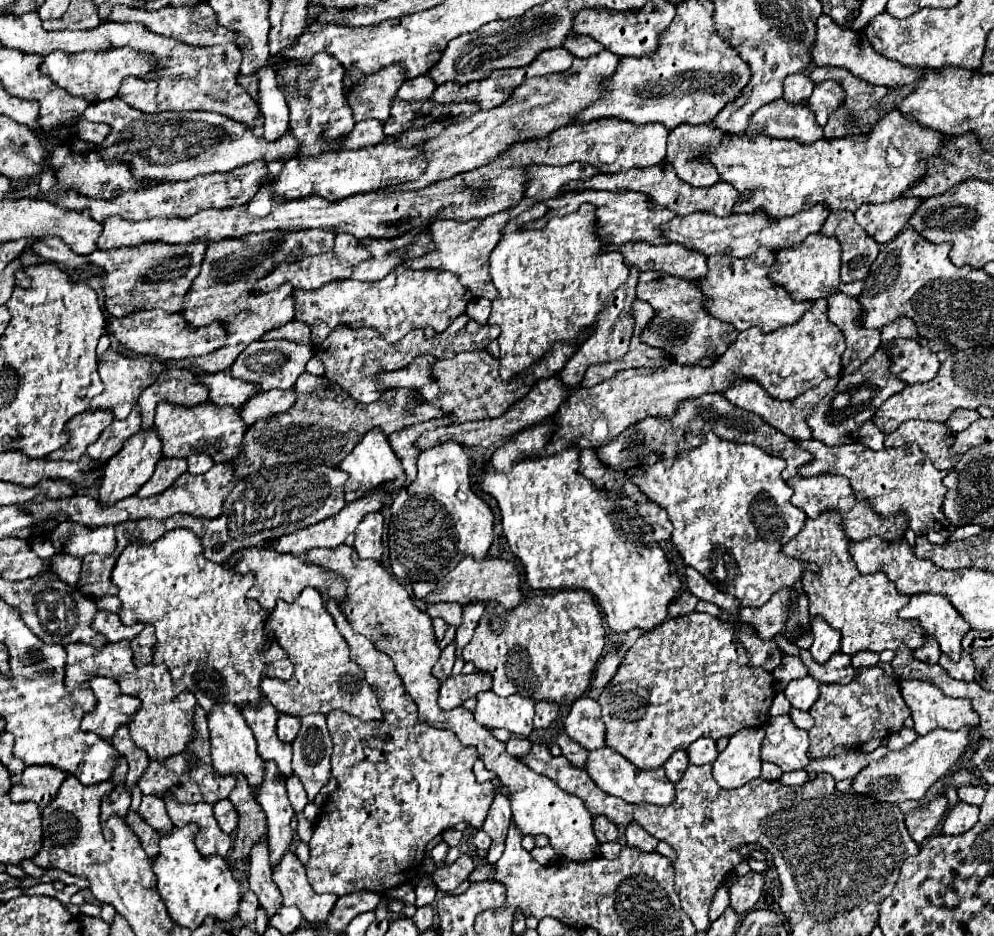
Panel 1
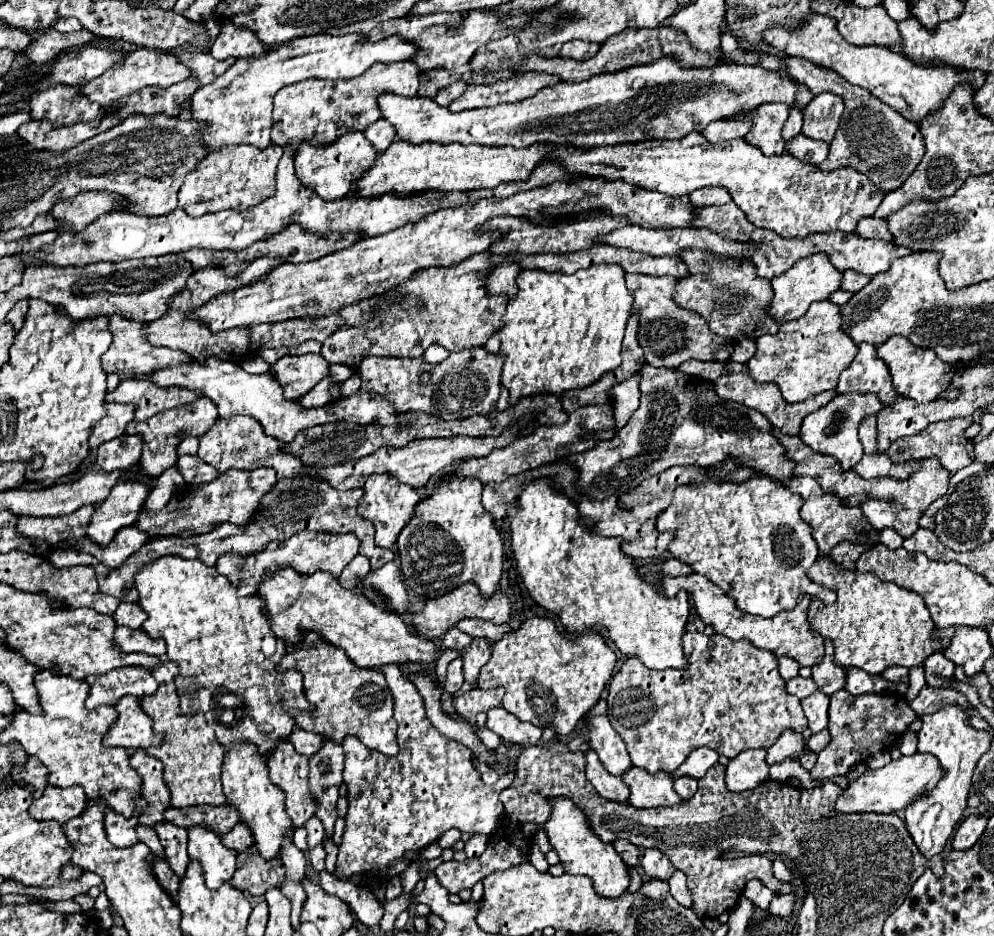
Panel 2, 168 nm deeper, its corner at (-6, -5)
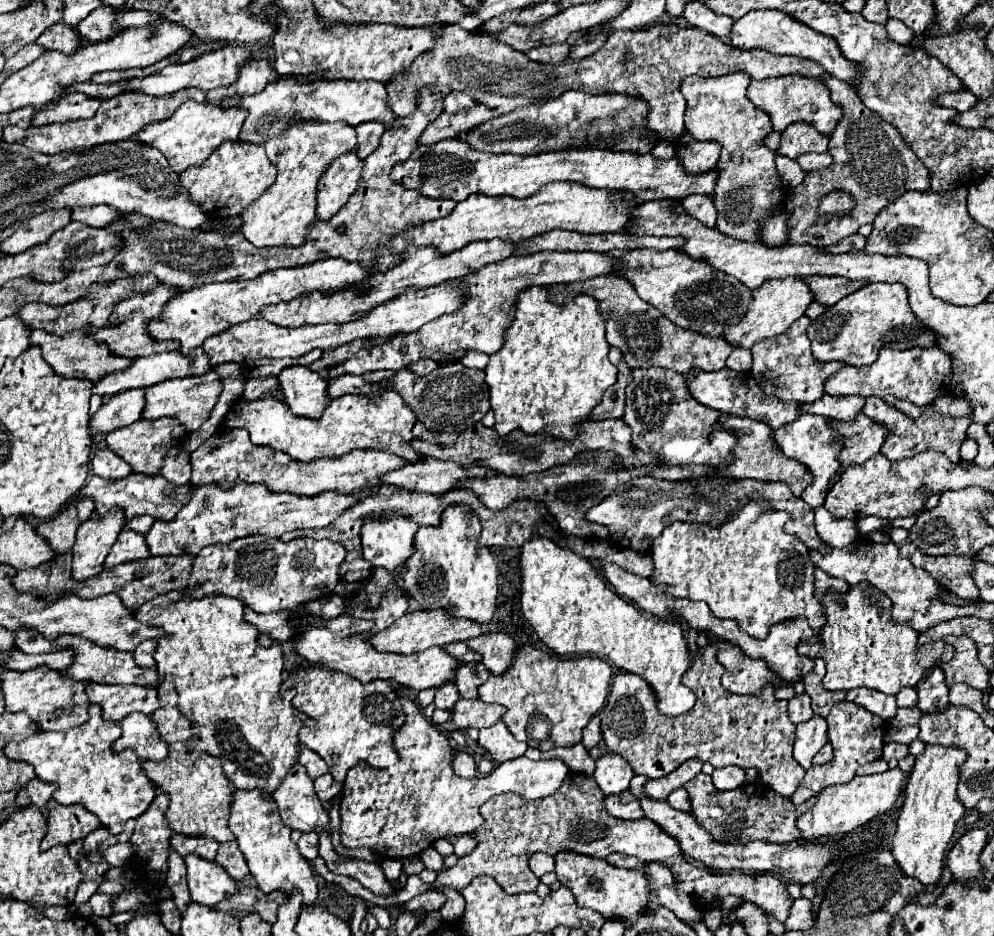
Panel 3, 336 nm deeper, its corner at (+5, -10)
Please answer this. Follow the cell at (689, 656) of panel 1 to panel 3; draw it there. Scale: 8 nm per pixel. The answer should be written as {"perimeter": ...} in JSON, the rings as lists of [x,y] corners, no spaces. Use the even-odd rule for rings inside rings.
{"perimeter":[[[716,642],[698,648],[692,654],[690,668],[682,680],[690,680],[696,704],[680,716],[660,714],[656,708],[654,688],[640,676],[618,672],[612,678],[606,706],[600,712],[602,738],[610,752],[620,754],[634,770],[648,778],[662,778],[676,770],[684,760],[698,758],[710,762],[714,768],[740,766],[744,770],[756,768],[762,782],[782,796],[792,796],[802,782],[806,770],[794,760],[794,728],[788,718],[786,700],[774,698],[774,686],[764,686],[760,694],[732,694],[720,684],[725,668],[716,658]]]}

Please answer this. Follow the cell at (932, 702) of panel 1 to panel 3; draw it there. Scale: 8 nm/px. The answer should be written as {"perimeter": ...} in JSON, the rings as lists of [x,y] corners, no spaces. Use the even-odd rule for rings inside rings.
{"perimeter":[[[924,744],[924,752],[916,756],[910,780],[904,790],[904,802],[898,812],[898,828],[892,840],[892,852],[904,874],[918,878],[928,890],[940,880],[944,856],[956,822],[966,814],[964,804],[956,798],[956,784],[960,766],[966,762],[968,752],[958,746]]]}

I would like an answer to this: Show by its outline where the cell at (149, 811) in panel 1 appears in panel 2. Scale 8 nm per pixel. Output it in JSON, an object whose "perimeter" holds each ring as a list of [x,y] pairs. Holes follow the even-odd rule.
{"perimeter":[[[163,821],[159,825],[153,827],[161,839],[161,845],[165,847],[165,857],[167,863],[171,865],[171,869],[175,871],[177,877],[183,877],[185,869],[187,869],[187,829],[179,829],[175,825],[171,825],[169,821]]]}

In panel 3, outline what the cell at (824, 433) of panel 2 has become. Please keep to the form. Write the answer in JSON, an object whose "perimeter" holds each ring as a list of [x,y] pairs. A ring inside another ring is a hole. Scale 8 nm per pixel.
{"perimeter":[[[802,414],[796,422],[792,422],[788,426],[782,426],[780,430],[774,430],[774,440],[782,448],[782,452],[788,458],[794,458],[794,460],[802,462],[814,476],[814,482],[802,494],[802,500],[812,508],[818,508],[818,506],[824,504],[824,498],[826,498],[828,488],[830,488],[830,480],[840,470],[838,454],[844,448],[844,438],[840,438],[836,434],[830,420],[832,418],[824,418],[824,416],[816,416],[816,414]]]}

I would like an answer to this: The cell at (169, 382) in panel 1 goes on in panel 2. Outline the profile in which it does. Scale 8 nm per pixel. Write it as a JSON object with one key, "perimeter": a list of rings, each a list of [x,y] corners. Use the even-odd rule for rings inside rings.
{"perimeter":[[[201,397],[197,401],[193,401],[191,405],[181,405],[175,409],[167,409],[143,423],[139,421],[131,421],[125,429],[127,435],[139,435],[143,439],[143,451],[141,451],[141,471],[151,475],[151,477],[159,477],[159,473],[167,471],[171,465],[177,463],[177,445],[193,435],[193,437],[201,437],[203,433],[207,433],[207,429],[211,429],[211,425],[217,421],[217,409],[215,403],[207,397]]]}

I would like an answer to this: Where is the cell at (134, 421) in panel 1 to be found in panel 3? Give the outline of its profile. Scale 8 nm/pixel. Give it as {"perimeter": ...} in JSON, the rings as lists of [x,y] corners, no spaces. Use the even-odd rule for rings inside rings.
{"perimeter":[[[104,446],[104,448],[98,448],[92,458],[92,472],[106,480],[118,480],[128,476],[132,470],[118,454],[114,454],[108,446]]]}

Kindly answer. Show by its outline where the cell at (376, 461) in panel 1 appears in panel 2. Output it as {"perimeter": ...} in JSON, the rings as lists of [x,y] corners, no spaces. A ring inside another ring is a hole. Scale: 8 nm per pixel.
{"perimeter":[[[371,475],[367,479],[363,491],[365,491],[365,495],[357,507],[359,515],[369,519],[375,525],[375,545],[393,549],[399,533],[403,531],[403,525],[407,525],[407,521],[415,515],[415,505],[419,505],[421,497],[415,493],[415,489],[411,485],[403,485],[399,479],[395,479],[391,475]]]}

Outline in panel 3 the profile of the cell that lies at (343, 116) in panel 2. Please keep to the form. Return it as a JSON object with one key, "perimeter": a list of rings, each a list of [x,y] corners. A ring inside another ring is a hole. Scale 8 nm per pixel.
{"perimeter":[[[316,118],[292,120],[286,130],[282,130],[274,138],[268,138],[264,142],[264,150],[266,150],[266,156],[270,158],[270,162],[276,166],[278,176],[276,176],[276,182],[264,192],[264,198],[256,200],[252,206],[248,206],[240,214],[242,222],[244,222],[244,228],[240,232],[244,234],[244,238],[250,240],[258,248],[296,246],[296,244],[304,242],[306,226],[308,226],[308,222],[312,222],[312,218],[316,218],[316,178],[320,178],[320,174],[324,172],[324,166],[328,166],[328,162],[332,162],[332,158],[352,150],[352,146],[356,146],[356,132],[352,126],[348,126],[344,122],[320,122]]]}

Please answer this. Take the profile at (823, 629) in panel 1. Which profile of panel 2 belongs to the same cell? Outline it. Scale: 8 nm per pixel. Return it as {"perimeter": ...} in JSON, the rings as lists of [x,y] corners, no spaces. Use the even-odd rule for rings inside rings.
{"perimeter":[[[825,641],[825,657],[823,657],[823,661],[819,665],[813,667],[813,681],[817,683],[819,691],[829,695],[829,697],[835,691],[845,687],[845,677],[847,677],[847,671],[839,669],[839,665],[835,665],[833,651],[835,651],[833,643]]]}

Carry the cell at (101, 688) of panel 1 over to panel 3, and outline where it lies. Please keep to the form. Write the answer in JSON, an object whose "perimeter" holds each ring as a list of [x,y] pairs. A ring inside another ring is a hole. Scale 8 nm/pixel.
{"perimeter":[[[132,712],[128,714],[128,718],[124,718],[120,722],[122,726],[122,736],[112,744],[114,752],[132,748],[136,752],[138,758],[148,758],[148,760],[164,760],[168,754],[168,746],[158,738],[156,732],[156,724],[152,722],[152,718],[148,718],[146,714],[140,712]]]}

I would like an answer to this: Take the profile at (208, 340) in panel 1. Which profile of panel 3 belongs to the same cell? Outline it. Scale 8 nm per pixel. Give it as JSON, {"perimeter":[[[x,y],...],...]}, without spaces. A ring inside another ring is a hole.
{"perimeter":[[[88,328],[72,330],[64,336],[48,334],[44,330],[34,330],[30,336],[30,344],[38,344],[42,348],[44,360],[56,370],[56,374],[64,374],[64,378],[88,378],[92,382],[98,382],[108,374],[126,370],[134,362],[132,358],[122,358],[122,356],[112,354],[104,342],[94,340],[94,336],[88,332]]]}

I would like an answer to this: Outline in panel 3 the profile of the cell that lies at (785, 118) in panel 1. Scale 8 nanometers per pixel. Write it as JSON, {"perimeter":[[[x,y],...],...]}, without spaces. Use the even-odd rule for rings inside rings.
{"perimeter":[[[802,154],[800,158],[796,158],[796,162],[800,164],[802,170],[810,172],[810,170],[820,170],[824,166],[830,166],[832,164],[832,158],[830,154]]]}

